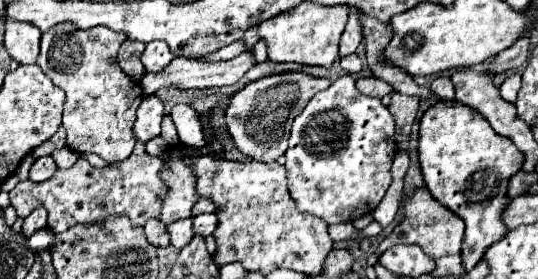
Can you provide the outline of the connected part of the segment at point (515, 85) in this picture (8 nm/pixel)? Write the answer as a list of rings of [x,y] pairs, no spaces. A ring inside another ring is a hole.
[[[514,73],[514,75],[510,75],[510,77],[504,79],[504,83],[500,85],[502,99],[506,99],[508,103],[514,103],[516,101],[516,95],[520,91],[520,79],[522,79],[520,73]]]

